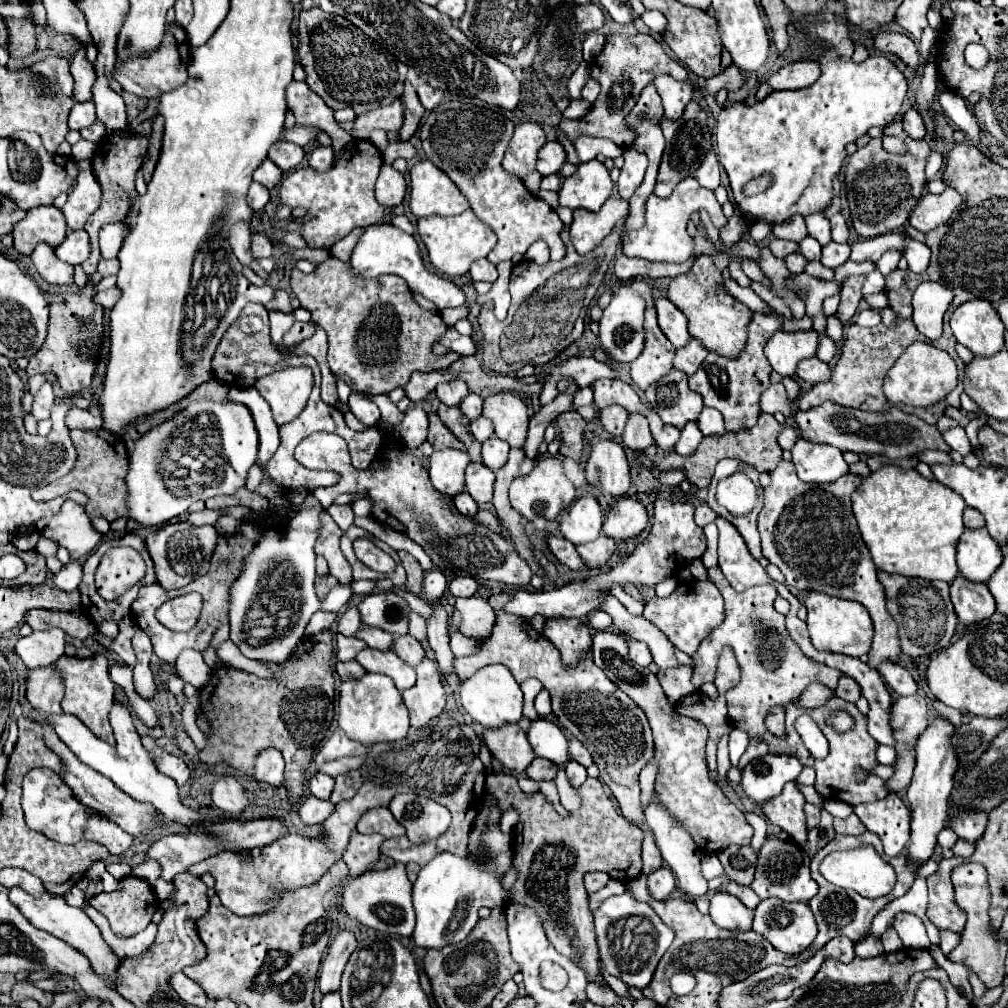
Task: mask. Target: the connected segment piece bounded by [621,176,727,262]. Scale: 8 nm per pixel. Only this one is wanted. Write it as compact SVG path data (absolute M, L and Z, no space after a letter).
M695 178L681 180L669 198L659 198L655 194L649 196L645 208L645 226L641 230L625 230L621 238L621 252L629 258L643 258L651 262L685 262L693 252L693 238L687 232L687 222L693 214L705 210L717 230L727 226L727 218L717 202L715 194L703 188Z

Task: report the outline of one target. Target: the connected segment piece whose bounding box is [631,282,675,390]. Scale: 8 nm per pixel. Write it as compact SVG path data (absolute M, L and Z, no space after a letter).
M633 282L631 288L641 294L647 302L645 308L645 348L637 360L631 362L631 378L633 382L645 390L649 384L657 382L661 376L673 368L673 344L665 338L665 334L657 326L655 304L651 296L651 286L647 282Z

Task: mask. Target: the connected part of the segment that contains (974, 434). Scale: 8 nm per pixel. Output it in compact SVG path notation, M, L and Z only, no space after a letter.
M982 413L981 418L971 420L969 424L965 427L967 437L970 440L973 450L980 448L980 444L978 441L978 431L981 427L985 425L987 425L987 421L984 413Z

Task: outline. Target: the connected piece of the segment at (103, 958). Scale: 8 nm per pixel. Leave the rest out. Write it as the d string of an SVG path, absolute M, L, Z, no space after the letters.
M9 888L9 900L13 900L13 904L17 904L17 908L21 910L21 914L33 924L37 926L39 930L45 930L57 938L61 938L63 942L71 944L73 948L77 948L79 952L83 952L89 962L91 962L91 968L97 972L97 974L103 974L107 976L107 980L111 984L115 984L115 972L117 972L117 966L119 966L119 960L113 956L111 948L105 944L105 940L101 938L101 932L99 928L93 924L93 920L81 910L81 908L73 908L65 902L63 896L51 896L49 892L43 892L41 898L35 898L35 896L29 896L29 892L25 892L23 888Z

